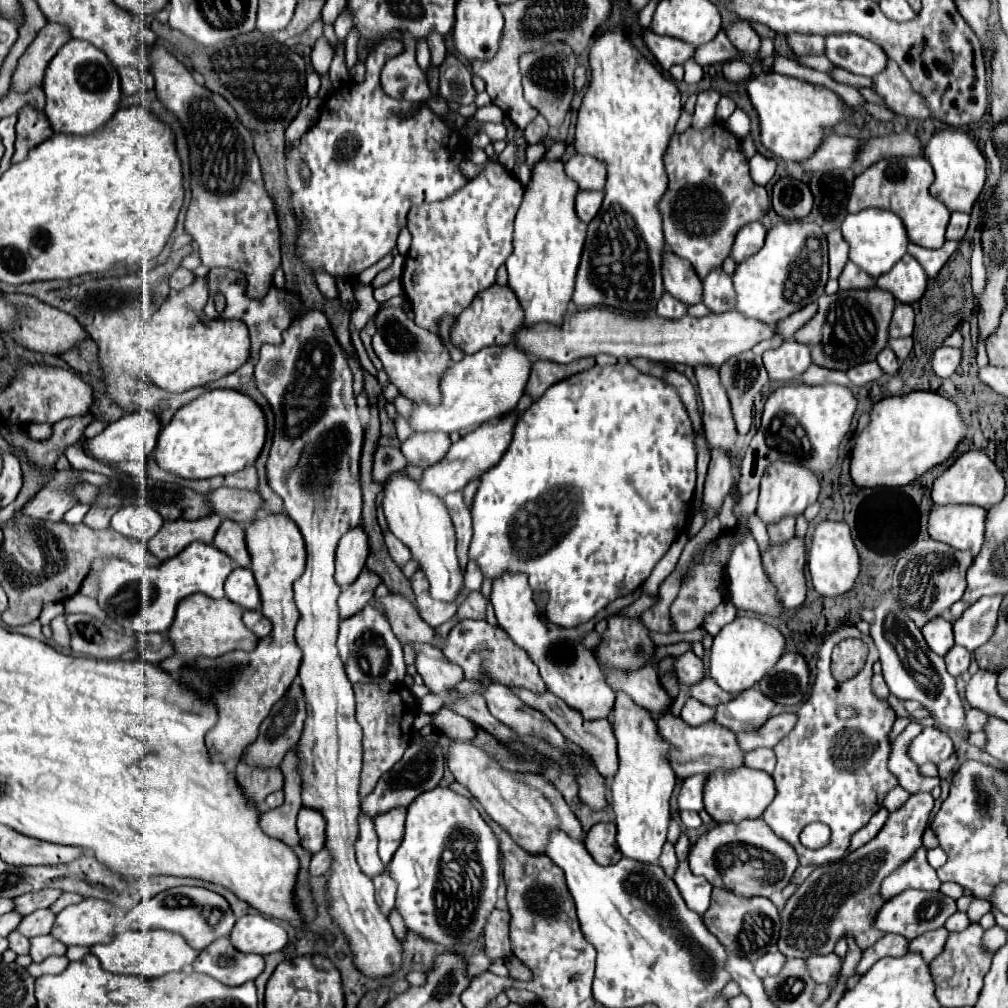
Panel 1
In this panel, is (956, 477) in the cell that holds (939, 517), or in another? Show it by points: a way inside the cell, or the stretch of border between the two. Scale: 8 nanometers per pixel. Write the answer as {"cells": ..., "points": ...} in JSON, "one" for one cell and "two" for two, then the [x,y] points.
{"cells":"two","points":[[933,504],[973,504],[974,506],[985,508],[987,511]]}

